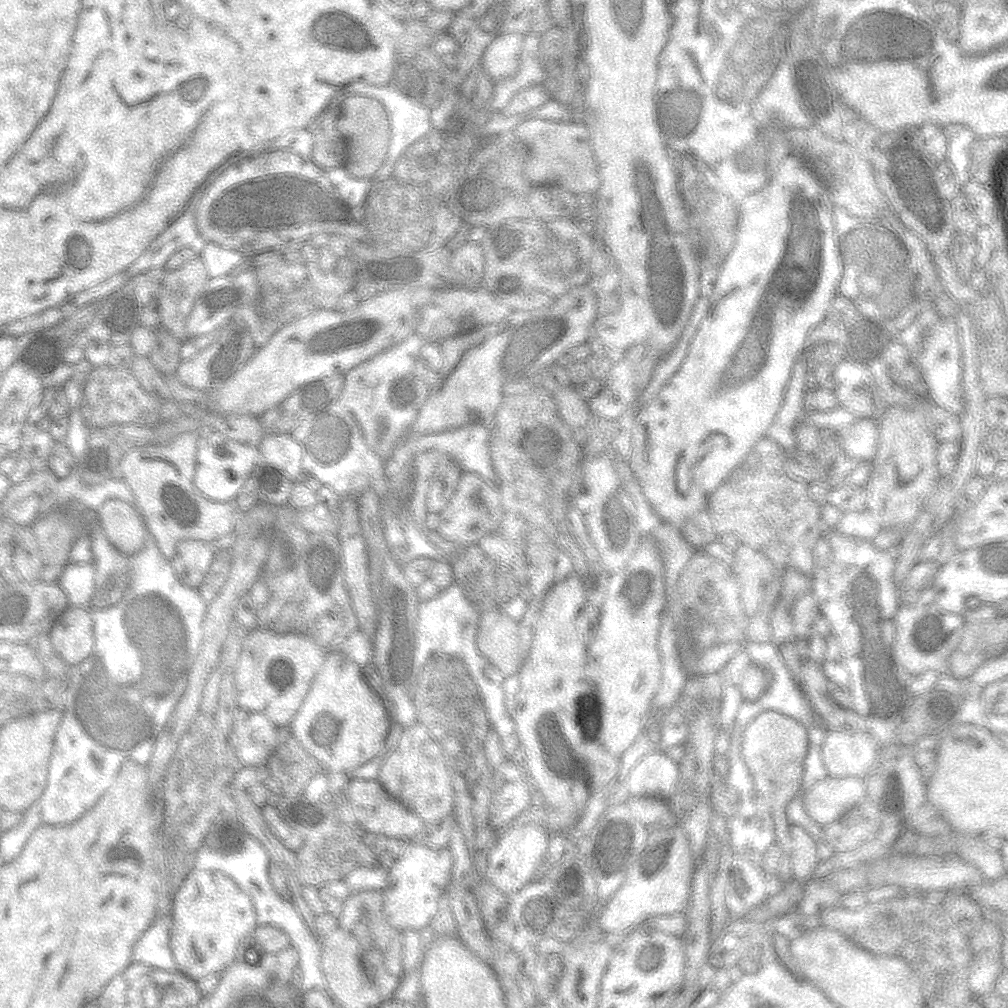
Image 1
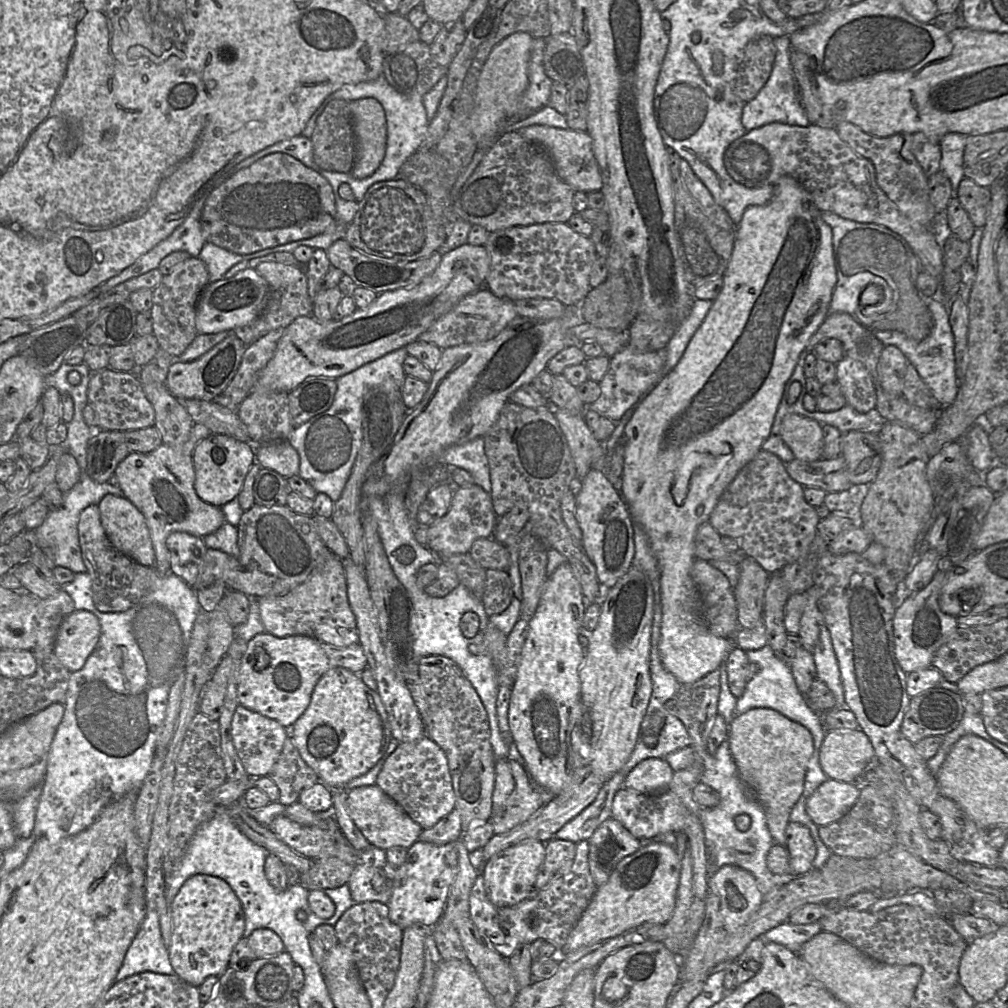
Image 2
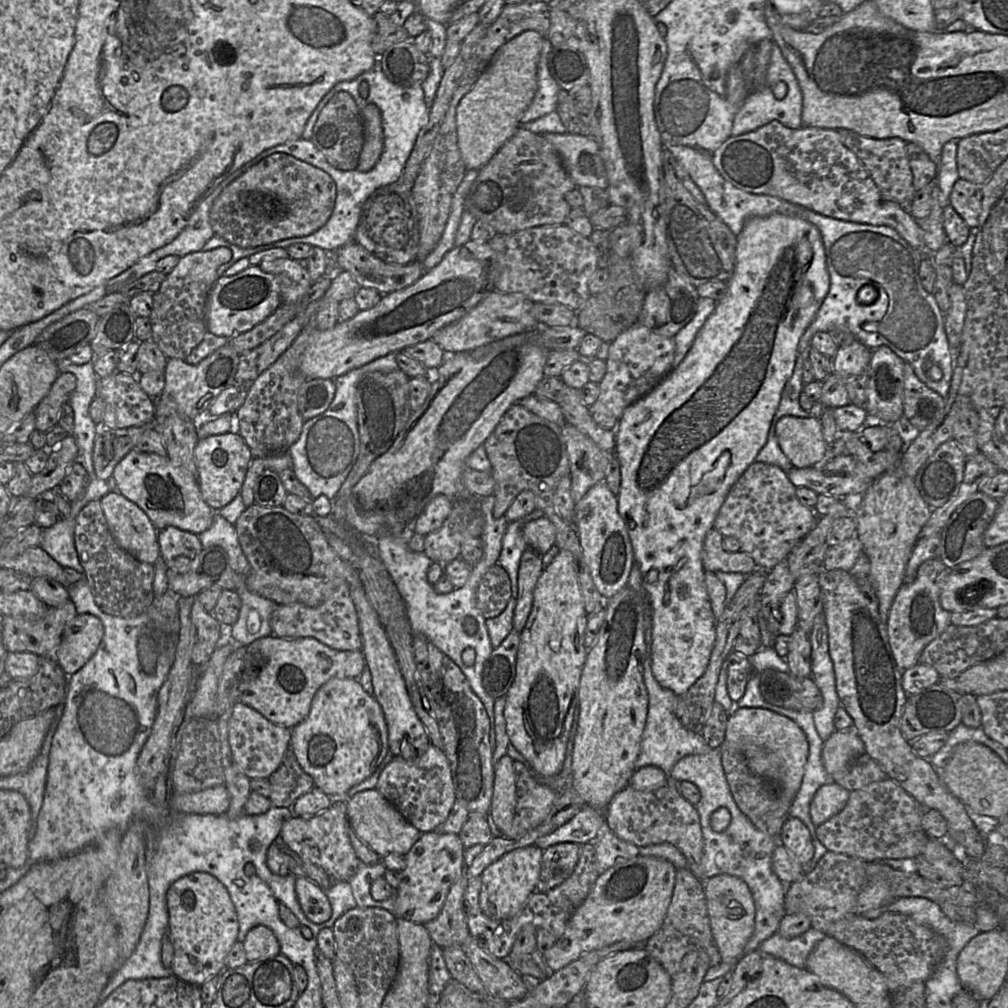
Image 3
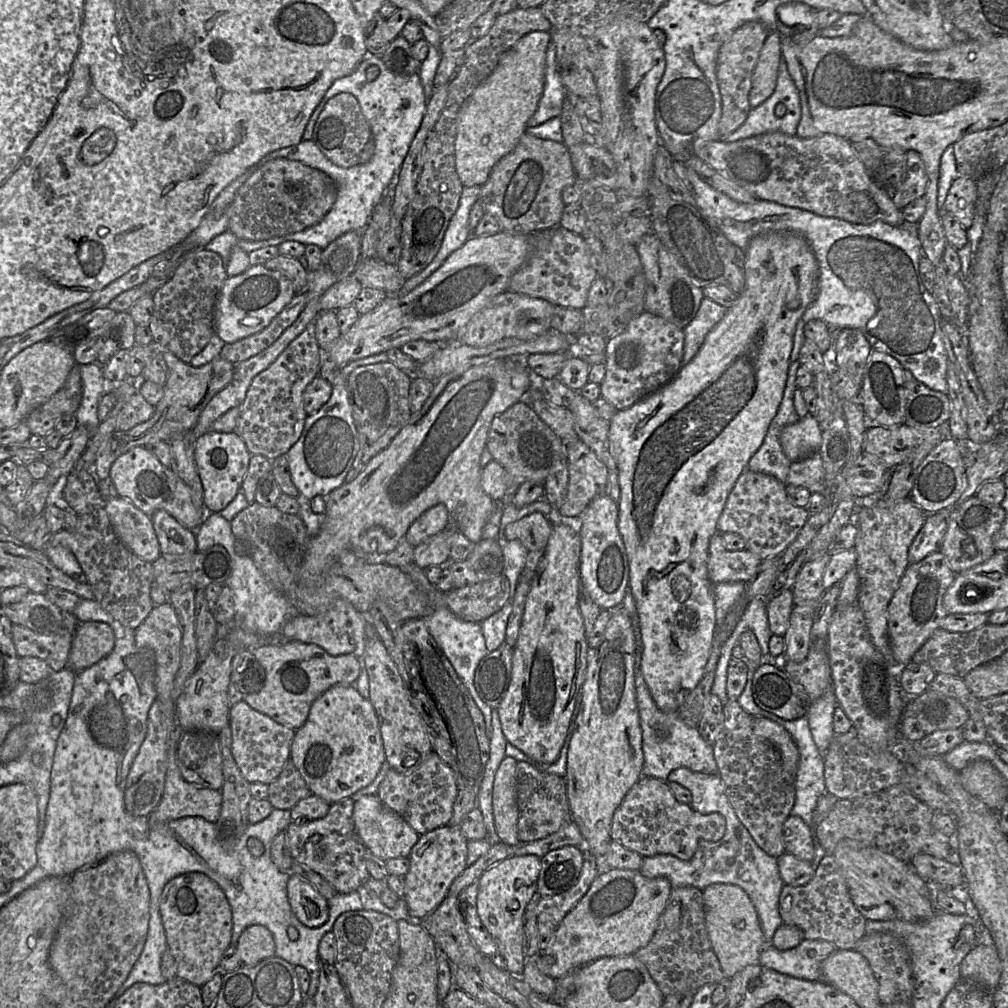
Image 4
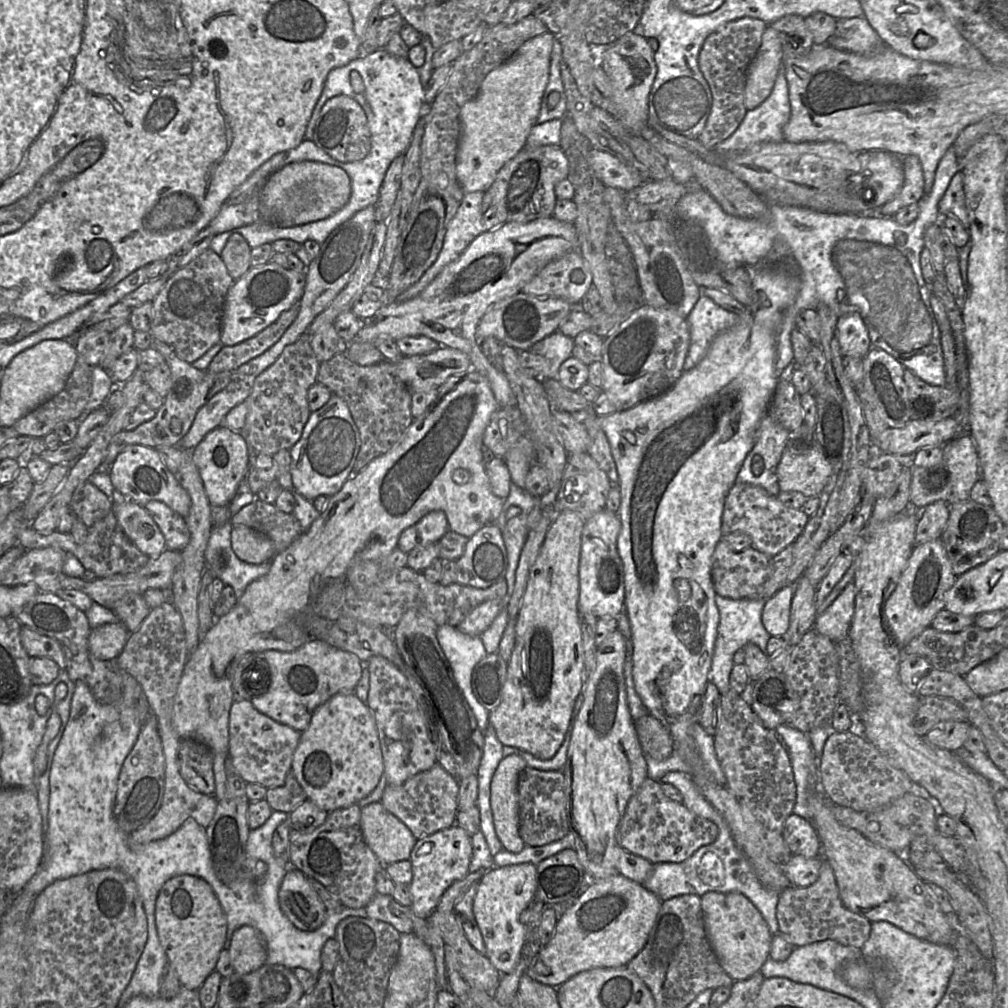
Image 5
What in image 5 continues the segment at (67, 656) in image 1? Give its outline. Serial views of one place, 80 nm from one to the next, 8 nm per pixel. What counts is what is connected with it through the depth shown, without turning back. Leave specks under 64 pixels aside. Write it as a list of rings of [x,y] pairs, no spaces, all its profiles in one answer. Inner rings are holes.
[[[122,622],[104,624],[91,630],[89,650],[96,658],[110,661],[122,653],[130,632]]]

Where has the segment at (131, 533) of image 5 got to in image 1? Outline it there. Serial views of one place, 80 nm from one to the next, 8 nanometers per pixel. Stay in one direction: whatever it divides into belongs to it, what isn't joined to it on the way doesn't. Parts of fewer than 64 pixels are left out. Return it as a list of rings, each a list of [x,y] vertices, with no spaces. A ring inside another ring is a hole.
[[[108,499],[99,508],[97,520],[112,545],[127,557],[146,543],[148,530],[144,518],[133,505]]]

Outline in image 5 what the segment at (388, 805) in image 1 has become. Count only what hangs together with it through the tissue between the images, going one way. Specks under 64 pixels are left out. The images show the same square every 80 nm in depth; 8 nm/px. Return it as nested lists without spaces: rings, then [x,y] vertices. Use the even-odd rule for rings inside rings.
[[[381,801],[361,808],[360,823],[364,841],[382,864],[410,859],[417,839]]]

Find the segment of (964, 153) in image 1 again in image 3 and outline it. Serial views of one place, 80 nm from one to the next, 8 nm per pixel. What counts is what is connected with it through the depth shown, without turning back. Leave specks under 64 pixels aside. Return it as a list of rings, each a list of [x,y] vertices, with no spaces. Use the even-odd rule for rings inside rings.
[[[950,140],[943,146],[939,170],[937,172],[937,184],[939,187],[939,202],[943,207],[949,204],[955,182],[960,178],[957,166],[958,140]]]

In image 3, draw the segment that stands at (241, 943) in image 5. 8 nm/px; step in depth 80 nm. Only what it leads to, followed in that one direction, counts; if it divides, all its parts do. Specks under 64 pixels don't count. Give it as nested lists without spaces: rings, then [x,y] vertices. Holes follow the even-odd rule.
[[[257,925],[249,930],[242,943],[248,962],[271,958],[280,953],[278,939],[273,931],[264,925]]]

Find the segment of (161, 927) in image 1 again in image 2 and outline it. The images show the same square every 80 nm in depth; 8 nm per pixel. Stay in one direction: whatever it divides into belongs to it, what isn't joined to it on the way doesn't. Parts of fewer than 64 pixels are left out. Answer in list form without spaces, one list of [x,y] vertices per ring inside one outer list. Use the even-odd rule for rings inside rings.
[[[147,910],[115,981],[118,982],[142,972],[176,975],[170,963],[169,950],[162,938],[159,915],[155,910]]]

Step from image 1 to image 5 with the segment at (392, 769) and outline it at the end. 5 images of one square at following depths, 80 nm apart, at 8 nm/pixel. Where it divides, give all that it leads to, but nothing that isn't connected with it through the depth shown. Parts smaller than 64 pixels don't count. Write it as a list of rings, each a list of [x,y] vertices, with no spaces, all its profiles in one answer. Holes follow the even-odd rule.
[[[436,763],[430,769],[411,776],[401,785],[387,784],[380,801],[419,839],[456,824],[458,793],[459,779]]]

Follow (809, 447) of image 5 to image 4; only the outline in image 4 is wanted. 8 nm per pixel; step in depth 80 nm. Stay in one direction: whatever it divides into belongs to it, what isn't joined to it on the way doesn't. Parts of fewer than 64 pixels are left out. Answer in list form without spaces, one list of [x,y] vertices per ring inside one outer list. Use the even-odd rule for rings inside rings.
[[[820,452],[791,462],[786,484],[807,488],[811,493],[825,491],[825,469]]]

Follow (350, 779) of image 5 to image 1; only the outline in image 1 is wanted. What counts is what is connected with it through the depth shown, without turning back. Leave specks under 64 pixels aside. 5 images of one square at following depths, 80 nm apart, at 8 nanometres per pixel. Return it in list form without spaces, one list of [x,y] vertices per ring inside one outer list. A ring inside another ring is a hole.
[[[331,651],[289,728],[318,760],[323,772],[350,772],[384,753],[393,726],[393,712],[385,688],[379,692],[363,667],[343,653]]]

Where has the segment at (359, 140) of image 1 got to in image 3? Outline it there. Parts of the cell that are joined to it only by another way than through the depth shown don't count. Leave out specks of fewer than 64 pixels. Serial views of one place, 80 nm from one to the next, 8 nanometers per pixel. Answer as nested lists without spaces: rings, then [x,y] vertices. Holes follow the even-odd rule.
[[[373,103],[367,104],[361,110],[364,127],[364,144],[360,153],[356,170],[367,172],[379,160],[384,145],[381,111]]]

